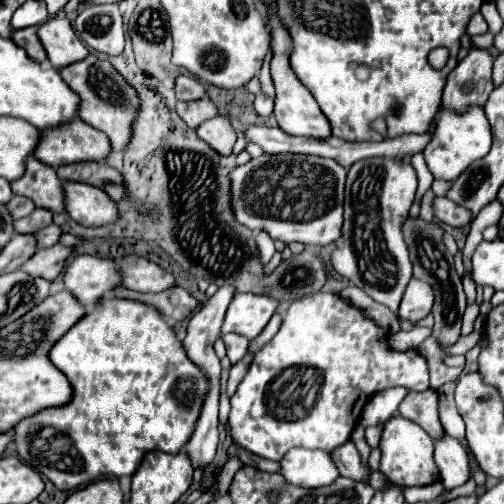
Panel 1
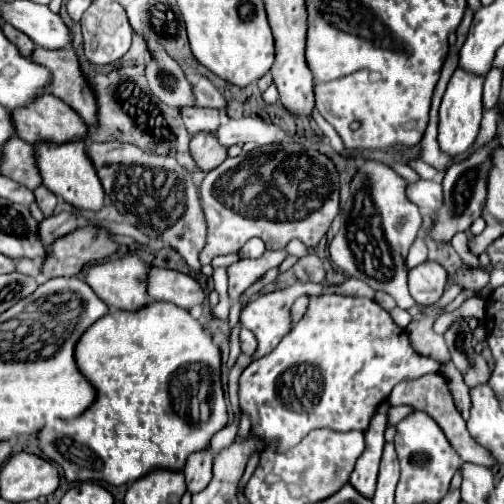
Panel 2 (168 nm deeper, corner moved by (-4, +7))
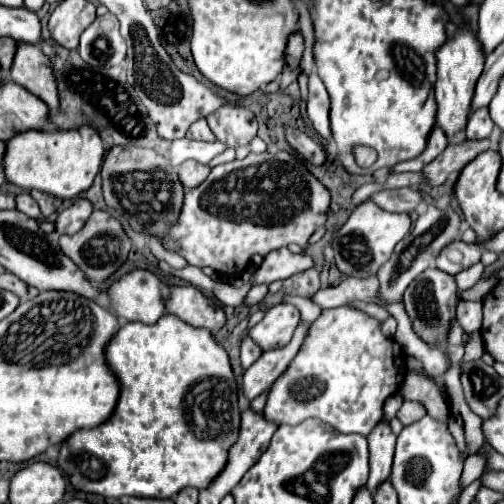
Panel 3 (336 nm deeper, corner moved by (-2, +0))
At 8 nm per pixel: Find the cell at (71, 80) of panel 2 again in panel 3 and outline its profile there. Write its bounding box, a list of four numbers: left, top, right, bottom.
[11,44,59,112]

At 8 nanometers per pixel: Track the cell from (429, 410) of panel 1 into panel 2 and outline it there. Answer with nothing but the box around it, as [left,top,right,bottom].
[387,375,495,467]

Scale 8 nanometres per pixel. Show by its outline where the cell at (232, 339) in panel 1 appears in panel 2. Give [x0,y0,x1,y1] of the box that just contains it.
[239,327,257,355]

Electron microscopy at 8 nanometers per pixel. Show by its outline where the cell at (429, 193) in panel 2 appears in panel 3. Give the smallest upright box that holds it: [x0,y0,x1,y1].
[369,188,421,212]

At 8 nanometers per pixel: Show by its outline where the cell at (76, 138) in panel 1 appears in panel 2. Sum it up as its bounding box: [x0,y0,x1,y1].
[11,93,89,145]

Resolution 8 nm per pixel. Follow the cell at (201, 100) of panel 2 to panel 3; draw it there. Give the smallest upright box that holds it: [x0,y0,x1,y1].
[207,106,257,148]

